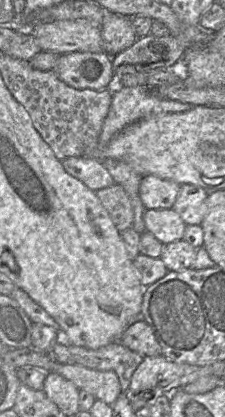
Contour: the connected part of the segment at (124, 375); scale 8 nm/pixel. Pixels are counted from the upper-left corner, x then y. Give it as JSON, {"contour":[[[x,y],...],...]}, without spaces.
{"contour":[[[114,342],[96,350],[68,345],[68,350],[75,364],[92,370],[115,372],[123,393],[129,389],[131,378],[144,359],[120,342]]]}

